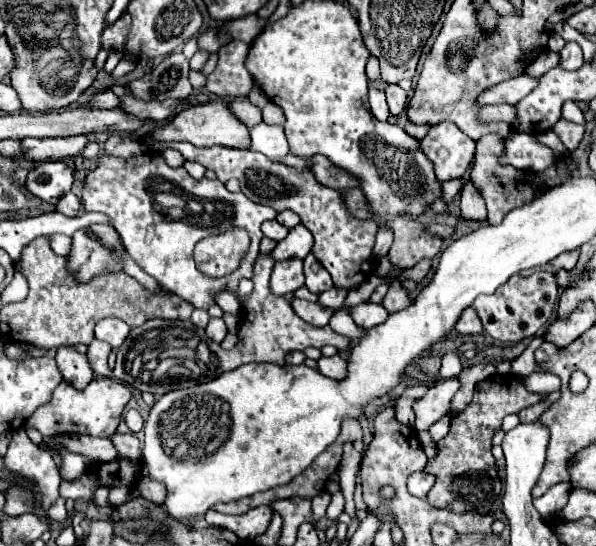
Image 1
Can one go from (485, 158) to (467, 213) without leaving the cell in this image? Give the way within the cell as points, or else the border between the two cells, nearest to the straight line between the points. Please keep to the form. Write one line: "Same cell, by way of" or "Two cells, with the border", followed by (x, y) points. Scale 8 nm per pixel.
Two cells, with the border (467, 177), (471, 179), (471, 181), (474, 183), (474, 186), (480, 191), (482, 198), (484, 198), (485, 200), (487, 206), (486, 223)

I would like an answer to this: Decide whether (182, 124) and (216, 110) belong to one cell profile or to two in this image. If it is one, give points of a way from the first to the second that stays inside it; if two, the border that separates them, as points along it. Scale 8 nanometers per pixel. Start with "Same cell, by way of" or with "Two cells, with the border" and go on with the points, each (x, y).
Same cell, by way of (203, 129)

